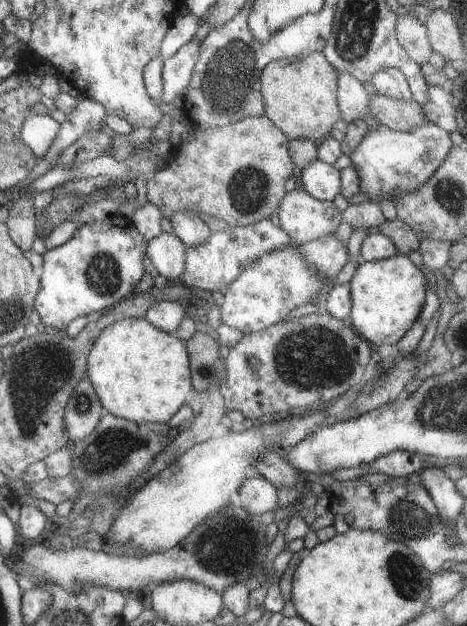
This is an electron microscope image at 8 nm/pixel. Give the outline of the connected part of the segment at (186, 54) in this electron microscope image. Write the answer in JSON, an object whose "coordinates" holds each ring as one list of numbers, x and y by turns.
{"coordinates":[[197,38,188,41,170,58,165,58,162,67,162,96,154,100,157,105,172,103,189,85,193,66,197,63,201,44]]}

